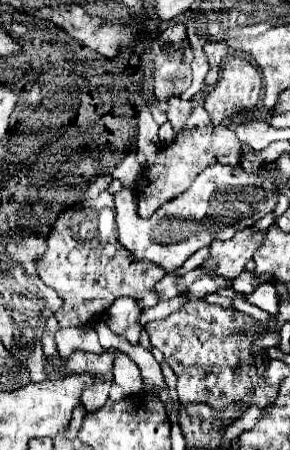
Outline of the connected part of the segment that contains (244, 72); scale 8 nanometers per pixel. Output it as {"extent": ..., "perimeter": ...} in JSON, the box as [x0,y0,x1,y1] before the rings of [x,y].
{"extent":[204,56,262,124],"perimeter":[[[232,56],[222,64],[220,80],[204,98],[204,108],[214,124],[222,124],[226,116],[236,112],[248,114],[254,110],[262,88],[258,68],[242,56]]]}

